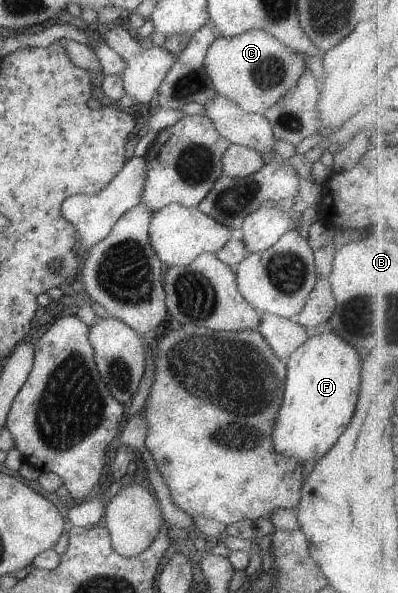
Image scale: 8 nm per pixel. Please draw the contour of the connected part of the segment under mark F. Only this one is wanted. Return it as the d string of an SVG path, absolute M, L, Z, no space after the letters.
M322 327L316 335L306 338L289 357L284 360L285 380L283 398L276 416L276 427L272 431L272 443L275 452L296 458L299 462L319 460L336 439L342 435L355 410L359 394L361 361L363 354L349 343L340 339L332 330Z

